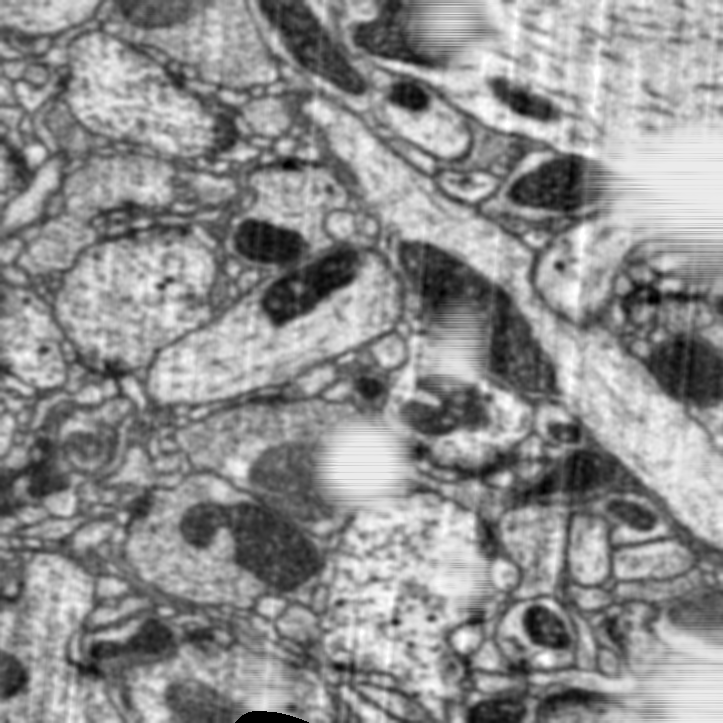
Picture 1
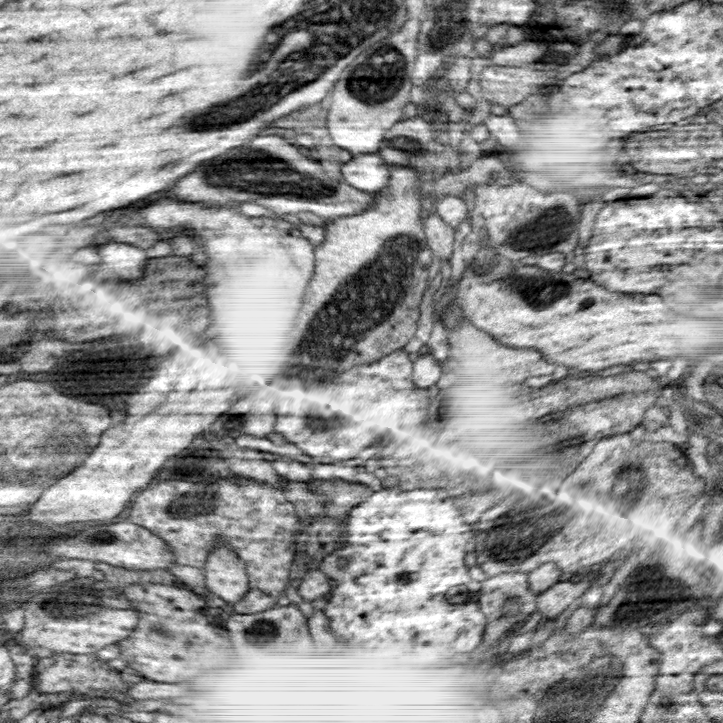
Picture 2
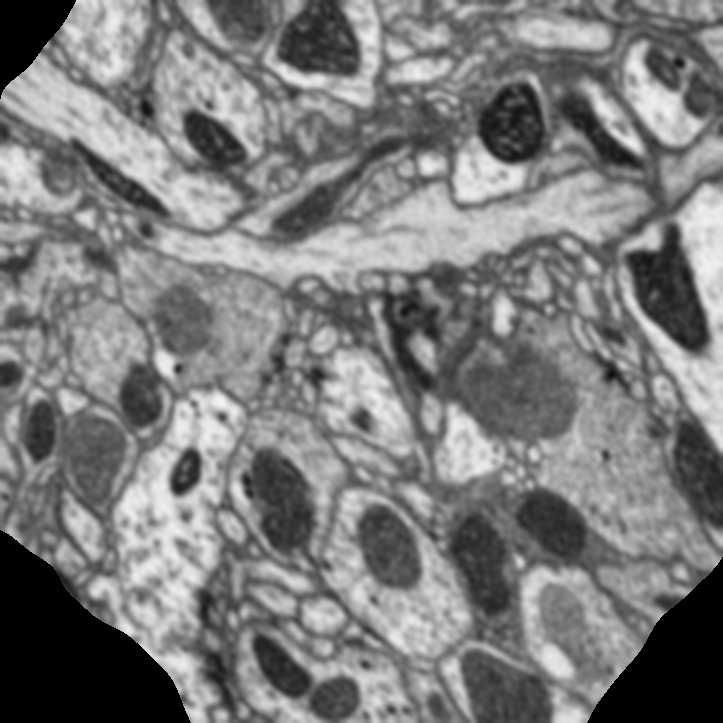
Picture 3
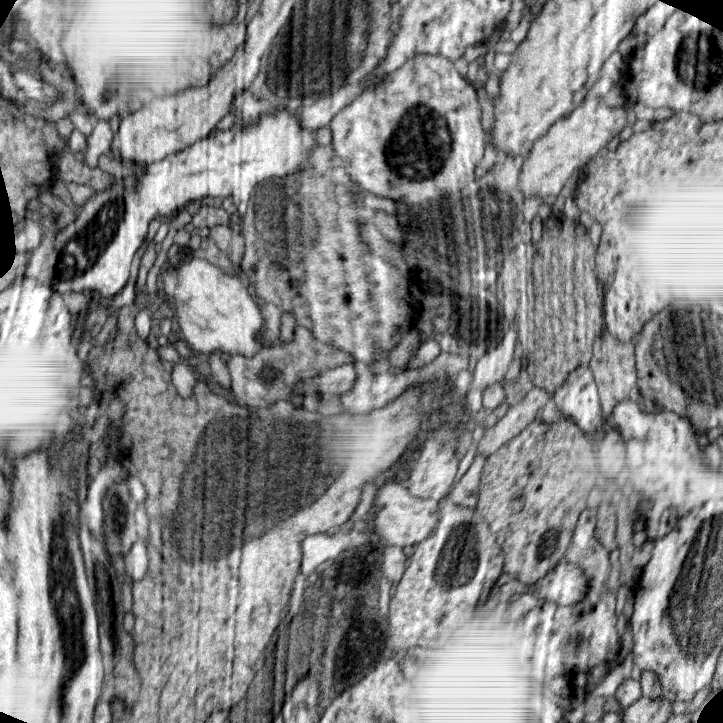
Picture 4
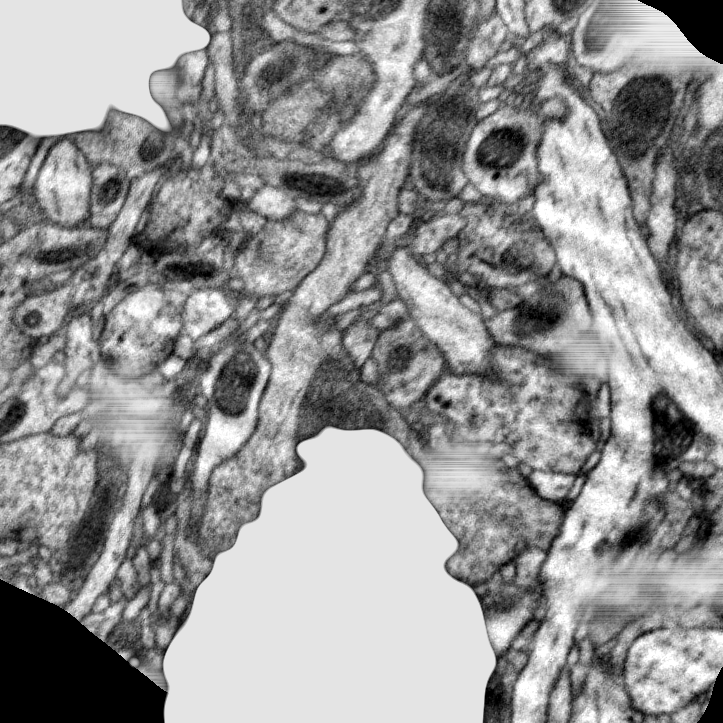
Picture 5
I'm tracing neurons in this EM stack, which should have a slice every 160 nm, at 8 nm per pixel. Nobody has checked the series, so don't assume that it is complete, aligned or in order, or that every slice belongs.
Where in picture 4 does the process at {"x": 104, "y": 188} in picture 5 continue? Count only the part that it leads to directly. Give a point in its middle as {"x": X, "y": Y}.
{"x": 577, "y": 641}

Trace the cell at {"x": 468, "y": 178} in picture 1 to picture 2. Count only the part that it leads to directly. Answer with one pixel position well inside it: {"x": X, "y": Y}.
{"x": 367, "y": 174}

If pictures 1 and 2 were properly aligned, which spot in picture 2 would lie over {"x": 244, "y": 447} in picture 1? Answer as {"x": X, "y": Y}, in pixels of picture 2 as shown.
{"x": 571, "y": 413}

